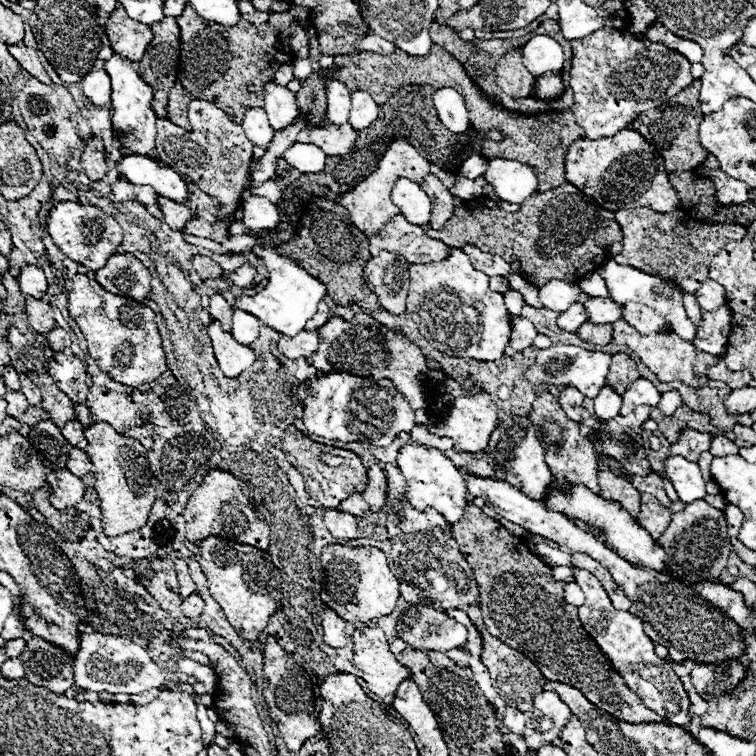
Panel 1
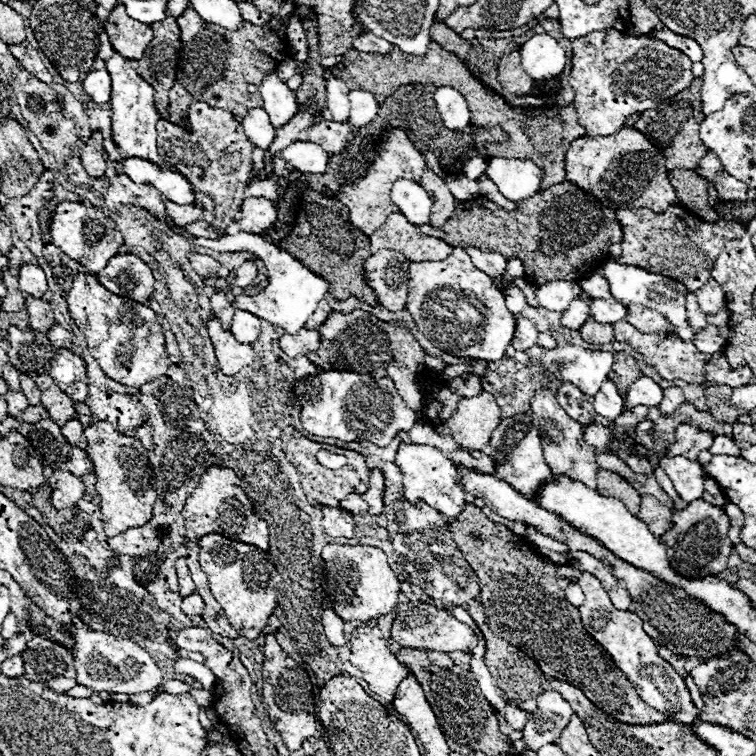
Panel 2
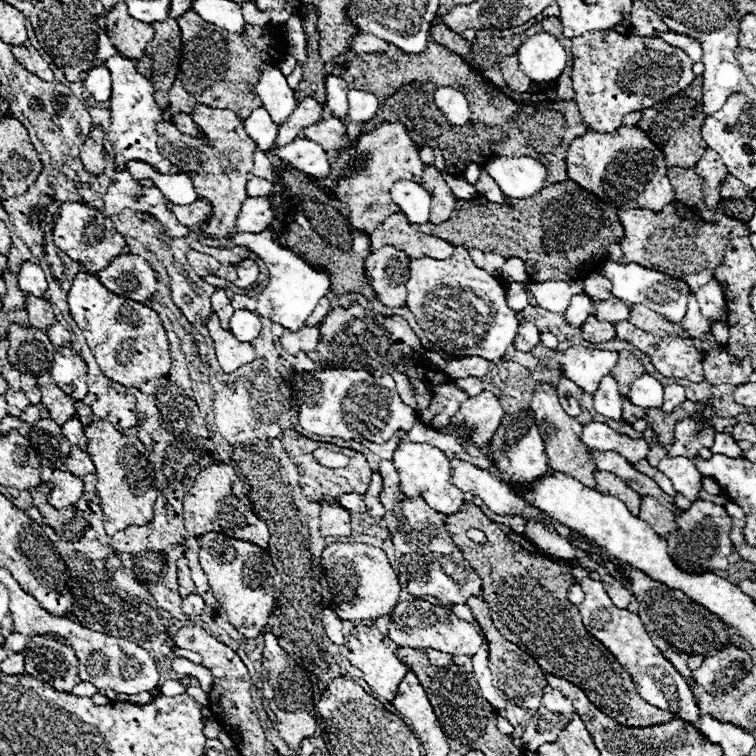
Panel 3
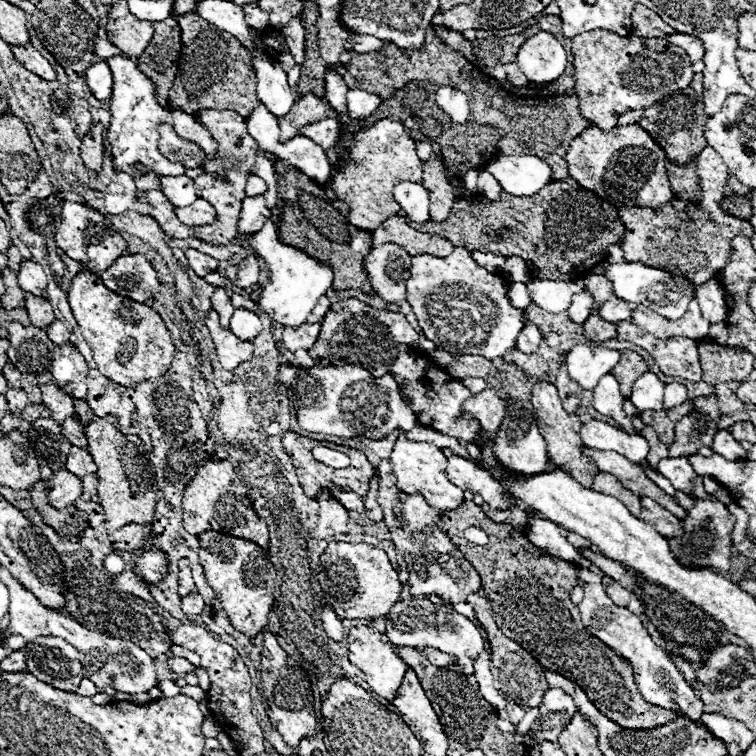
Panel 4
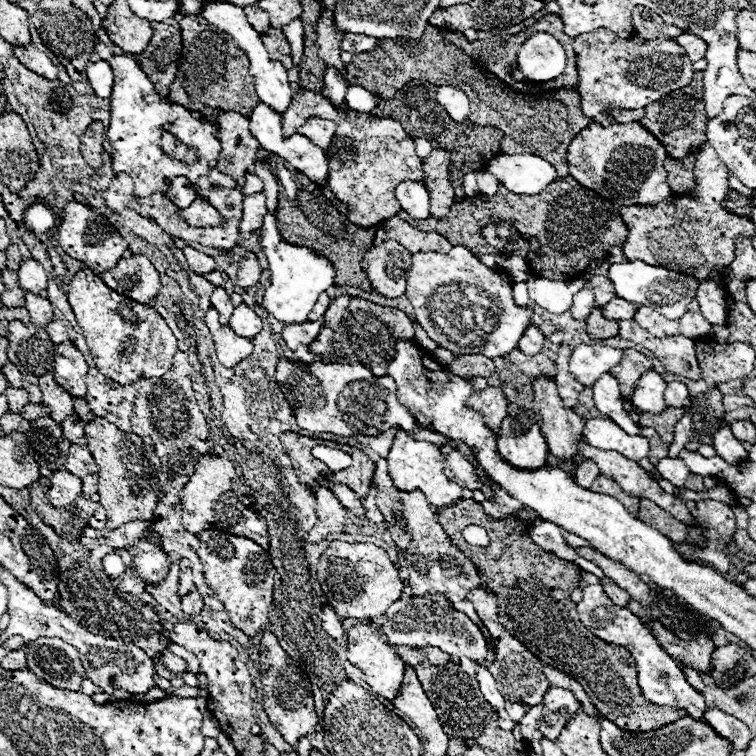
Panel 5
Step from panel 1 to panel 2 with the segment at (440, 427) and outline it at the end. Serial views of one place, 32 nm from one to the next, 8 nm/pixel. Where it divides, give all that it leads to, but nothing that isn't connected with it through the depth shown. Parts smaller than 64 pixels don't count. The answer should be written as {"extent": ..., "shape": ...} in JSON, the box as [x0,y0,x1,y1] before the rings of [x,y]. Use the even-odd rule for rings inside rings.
{"extent":[432,392,500,450],"shape":[[[490,392],[472,398],[460,398],[452,416],[432,430],[440,436],[452,436],[460,448],[484,450],[490,434],[500,424],[500,408]]]}

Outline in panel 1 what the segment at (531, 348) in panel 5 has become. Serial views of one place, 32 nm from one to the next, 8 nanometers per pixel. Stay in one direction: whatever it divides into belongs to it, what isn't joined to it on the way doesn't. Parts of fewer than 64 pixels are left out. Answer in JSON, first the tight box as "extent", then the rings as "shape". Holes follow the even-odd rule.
{"extent":[510,314,536,350],"shape":[[[510,314],[510,326],[512,326],[512,332],[510,332],[510,346],[514,350],[524,350],[528,346],[532,346],[534,338],[536,338],[536,328],[532,326],[532,322],[528,322],[526,318],[522,316],[512,316]]]}

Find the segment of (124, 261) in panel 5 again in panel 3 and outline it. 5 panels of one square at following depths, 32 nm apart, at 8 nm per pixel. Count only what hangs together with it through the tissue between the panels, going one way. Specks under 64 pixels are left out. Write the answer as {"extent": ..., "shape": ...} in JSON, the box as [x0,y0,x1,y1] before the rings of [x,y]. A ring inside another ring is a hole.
{"extent":[96,254,156,304],"shape":[[[120,254],[116,258],[112,258],[112,262],[108,264],[108,268],[104,268],[104,272],[100,270],[96,274],[96,278],[114,294],[118,296],[124,296],[124,298],[130,298],[134,302],[140,302],[140,304],[148,304],[152,294],[156,292],[156,276],[154,276],[154,270],[150,268],[150,264],[142,258],[142,256],[136,256],[136,254]]]}

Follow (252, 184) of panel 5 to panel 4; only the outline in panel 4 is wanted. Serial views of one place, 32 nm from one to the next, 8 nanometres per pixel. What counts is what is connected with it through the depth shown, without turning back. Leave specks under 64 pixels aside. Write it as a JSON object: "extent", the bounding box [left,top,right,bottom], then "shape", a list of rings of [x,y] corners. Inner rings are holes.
{"extent":[246,174,268,196],"shape":[[[250,174],[250,176],[248,176],[248,184],[246,184],[246,196],[258,196],[258,194],[266,194],[266,190],[268,190],[268,184],[266,184],[262,178],[258,178],[258,176],[254,176],[254,174]]]}

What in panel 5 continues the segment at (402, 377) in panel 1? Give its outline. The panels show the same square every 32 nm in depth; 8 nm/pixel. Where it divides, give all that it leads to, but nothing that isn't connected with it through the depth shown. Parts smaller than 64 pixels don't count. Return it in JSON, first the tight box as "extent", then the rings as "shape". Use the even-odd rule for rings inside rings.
{"extent":[310,296,416,376],"shape":[[[340,296],[336,298],[326,314],[324,314],[324,328],[320,330],[318,338],[310,344],[310,352],[320,356],[322,362],[338,362],[338,364],[354,364],[360,362],[366,366],[374,376],[384,376],[388,364],[396,356],[396,340],[408,340],[416,344],[414,328],[408,316],[402,310],[374,306],[362,298]]]}

